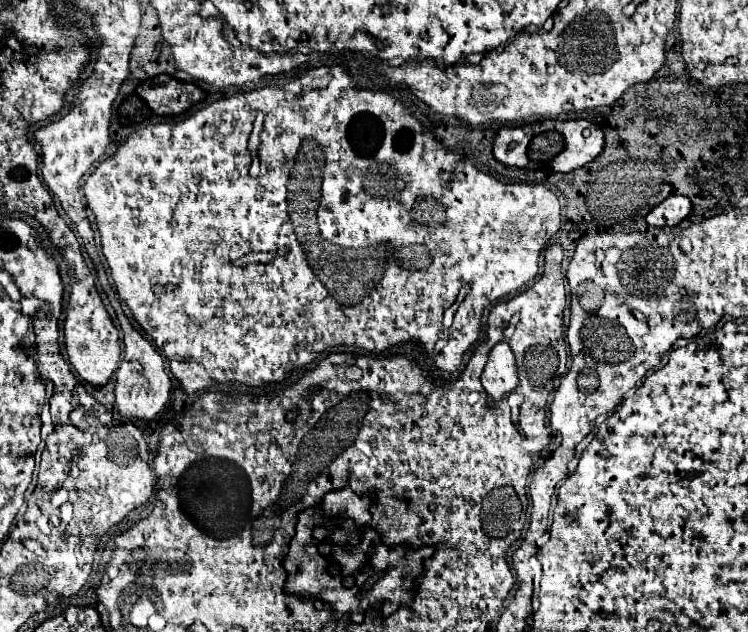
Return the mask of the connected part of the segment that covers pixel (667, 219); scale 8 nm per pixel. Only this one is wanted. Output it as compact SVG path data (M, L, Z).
M670 196L646 216L646 222L658 228L676 226L690 214L690 210L692 210L692 202L686 196Z

